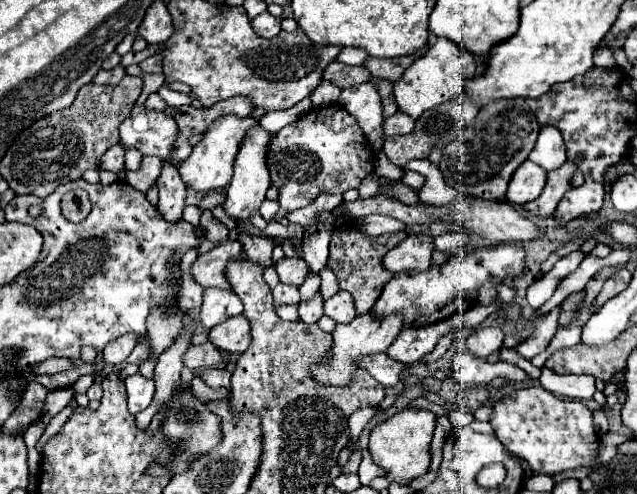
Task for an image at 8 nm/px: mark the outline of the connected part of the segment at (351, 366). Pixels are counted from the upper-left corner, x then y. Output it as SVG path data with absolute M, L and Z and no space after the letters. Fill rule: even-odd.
M369 313L355 317L351 323L345 325L335 325L333 329L333 345L331 349L321 357L321 361L313 363L309 367L309 375L313 375L313 381L317 381L319 385L349 385L349 381L353 379L355 371L359 371L359 357L367 357L367 355L375 355L381 351L387 351L387 347L395 341L395 337L399 335L399 331L403 329L403 319L399 315L387 317L387 319L375 319Z

